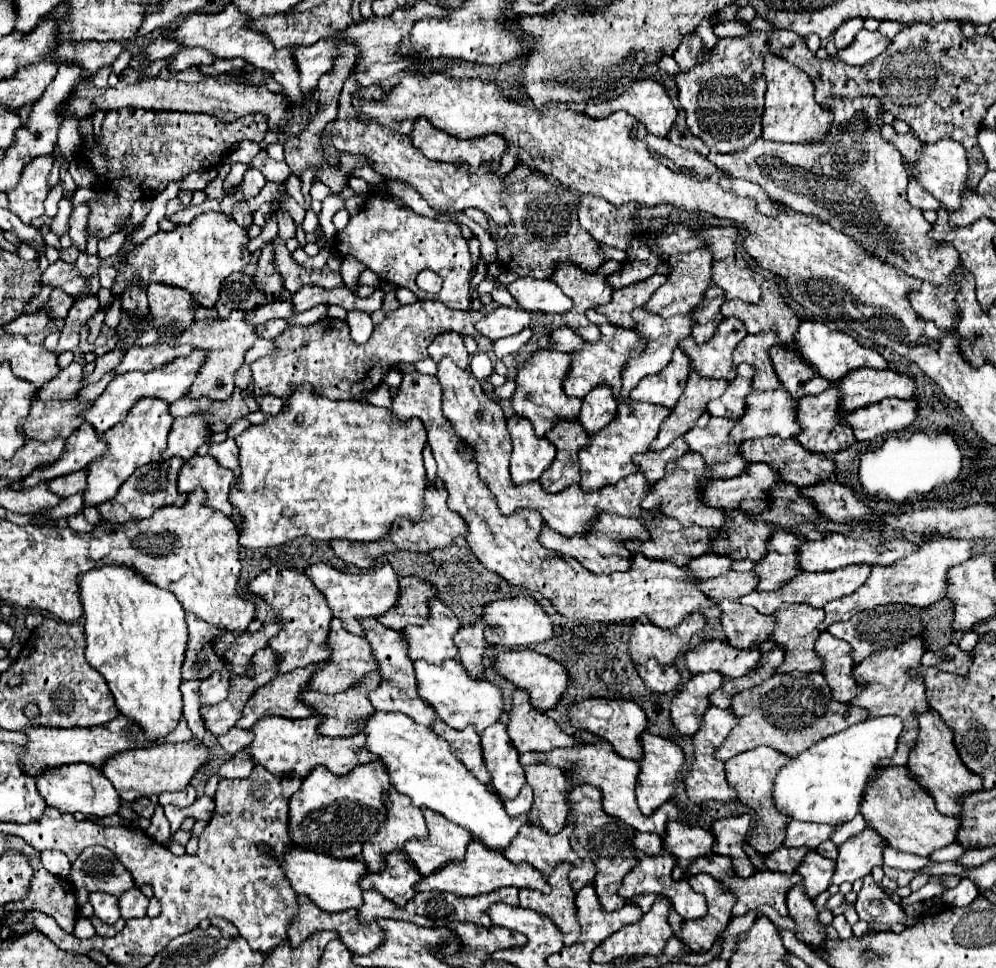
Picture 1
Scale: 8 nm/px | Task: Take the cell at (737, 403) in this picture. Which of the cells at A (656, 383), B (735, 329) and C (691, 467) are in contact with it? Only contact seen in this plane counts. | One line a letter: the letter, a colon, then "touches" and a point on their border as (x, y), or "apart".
A: apart
B: touches (734, 376)
C: apart

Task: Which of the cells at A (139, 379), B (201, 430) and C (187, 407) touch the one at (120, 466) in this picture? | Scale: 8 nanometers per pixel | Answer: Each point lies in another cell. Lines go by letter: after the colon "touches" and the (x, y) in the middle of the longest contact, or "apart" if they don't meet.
A: touches (131, 410)
B: touches (166, 440)
C: touches (169, 413)

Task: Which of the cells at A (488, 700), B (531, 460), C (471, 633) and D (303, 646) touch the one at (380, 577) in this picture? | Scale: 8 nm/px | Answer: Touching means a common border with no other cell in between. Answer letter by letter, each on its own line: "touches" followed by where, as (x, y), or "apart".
A: apart
B: apart
C: apart
D: touches (319, 592)

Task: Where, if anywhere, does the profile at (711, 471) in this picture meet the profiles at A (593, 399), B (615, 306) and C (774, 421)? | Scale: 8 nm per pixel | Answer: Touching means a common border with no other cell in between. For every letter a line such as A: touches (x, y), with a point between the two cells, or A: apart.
A: apart
B: apart
C: touches (729, 435)

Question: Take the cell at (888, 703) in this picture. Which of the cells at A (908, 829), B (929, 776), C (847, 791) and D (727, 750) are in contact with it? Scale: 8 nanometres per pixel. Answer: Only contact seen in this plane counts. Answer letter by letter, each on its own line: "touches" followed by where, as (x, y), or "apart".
A: touches (894, 764)
B: touches (917, 733)
C: touches (900, 732)
D: touches (859, 707)

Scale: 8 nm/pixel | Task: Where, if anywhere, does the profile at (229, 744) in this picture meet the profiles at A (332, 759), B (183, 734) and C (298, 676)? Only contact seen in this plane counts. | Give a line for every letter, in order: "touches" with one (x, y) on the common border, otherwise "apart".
A: touches (249, 739)
B: apart
C: touches (241, 728)

